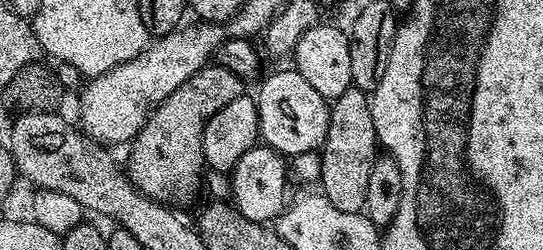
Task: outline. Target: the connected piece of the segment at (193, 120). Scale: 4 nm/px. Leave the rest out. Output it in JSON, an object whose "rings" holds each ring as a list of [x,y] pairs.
{"rings":[[[209,64],[194,72],[186,84],[174,88],[174,92],[170,92],[170,96],[166,96],[166,100],[148,115],[144,126],[130,143],[132,151],[128,154],[126,173],[132,185],[156,202],[180,207],[194,201],[196,193],[201,193],[202,175],[206,170],[202,152],[206,124],[218,108],[226,108],[230,100],[245,97],[244,86],[245,79],[234,72]]]}

